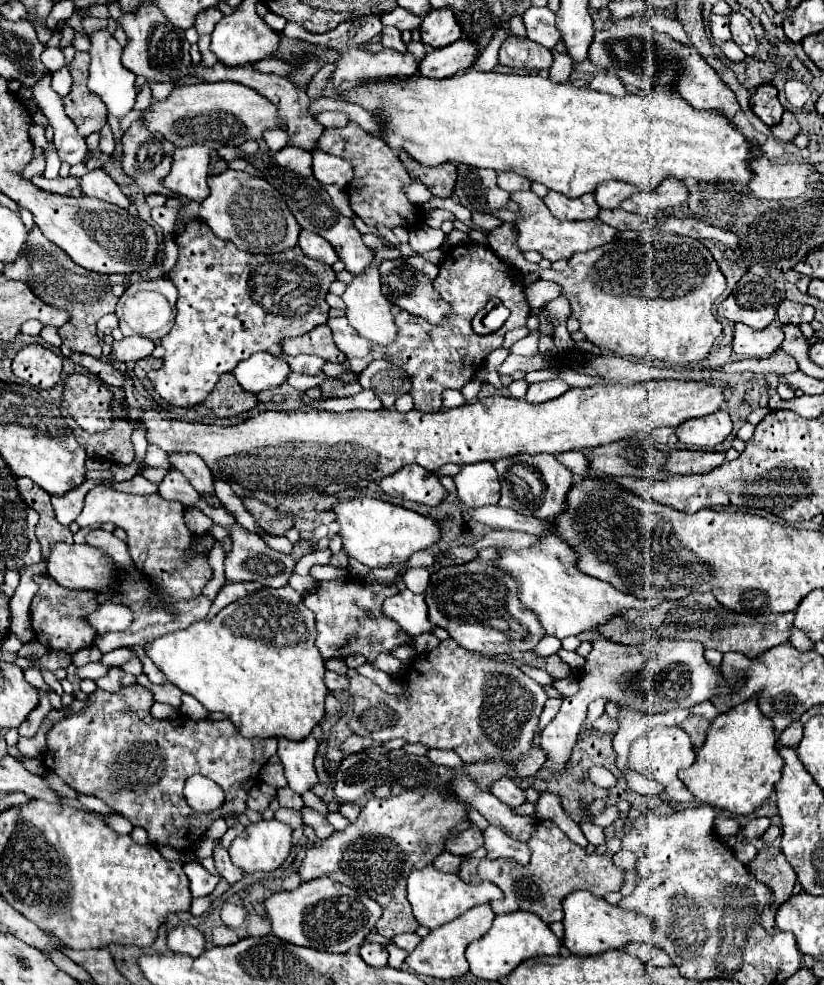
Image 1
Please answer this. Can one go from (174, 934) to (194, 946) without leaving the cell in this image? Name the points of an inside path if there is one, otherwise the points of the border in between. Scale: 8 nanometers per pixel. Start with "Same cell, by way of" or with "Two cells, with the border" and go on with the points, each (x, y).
Same cell, by way of (181, 948)

